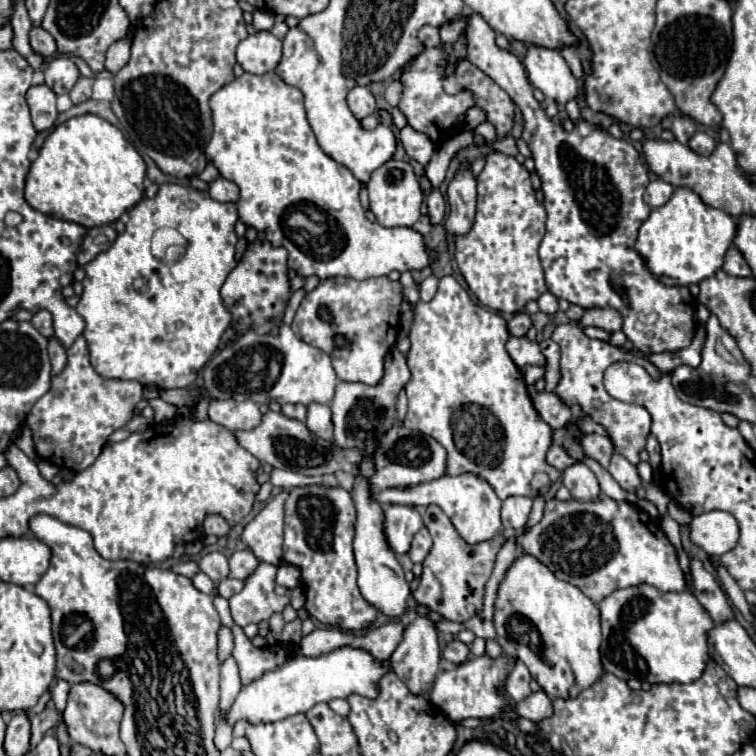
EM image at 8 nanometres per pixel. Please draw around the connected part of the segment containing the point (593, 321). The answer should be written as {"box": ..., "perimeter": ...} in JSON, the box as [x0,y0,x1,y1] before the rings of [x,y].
{"box":[580,307,622,331],"perimeter":[[[594,307],[594,309],[586,309],[584,311],[584,317],[580,321],[582,327],[600,327],[604,331],[618,331],[622,329],[622,315],[616,311],[616,309],[602,309],[602,307]]]}

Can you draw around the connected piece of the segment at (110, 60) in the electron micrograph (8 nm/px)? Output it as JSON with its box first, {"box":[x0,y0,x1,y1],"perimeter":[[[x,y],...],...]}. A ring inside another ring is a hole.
{"box":[106,39,130,73],"perimeter":[[[120,39],[106,53],[106,69],[110,73],[118,73],[128,59],[130,59],[130,39]]]}

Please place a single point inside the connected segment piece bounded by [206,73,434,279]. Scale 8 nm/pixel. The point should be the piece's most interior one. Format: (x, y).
(290, 190)

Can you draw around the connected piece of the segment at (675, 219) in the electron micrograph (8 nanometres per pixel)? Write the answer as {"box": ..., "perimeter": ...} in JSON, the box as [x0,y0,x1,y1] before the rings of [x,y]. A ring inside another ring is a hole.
{"box":[636,187,736,285],"perimeter":[[[678,187],[670,201],[652,209],[650,217],[642,223],[636,251],[646,259],[648,269],[656,277],[668,277],[678,285],[692,285],[712,277],[722,267],[736,229],[736,221],[726,211],[712,209],[694,191]]]}

